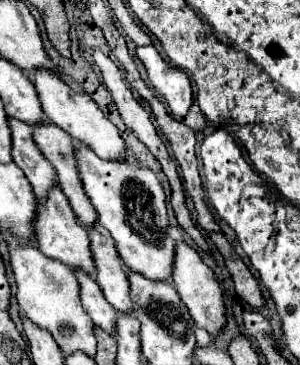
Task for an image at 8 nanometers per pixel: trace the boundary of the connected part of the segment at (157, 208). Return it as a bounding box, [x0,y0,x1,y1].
[74,142,176,280]

